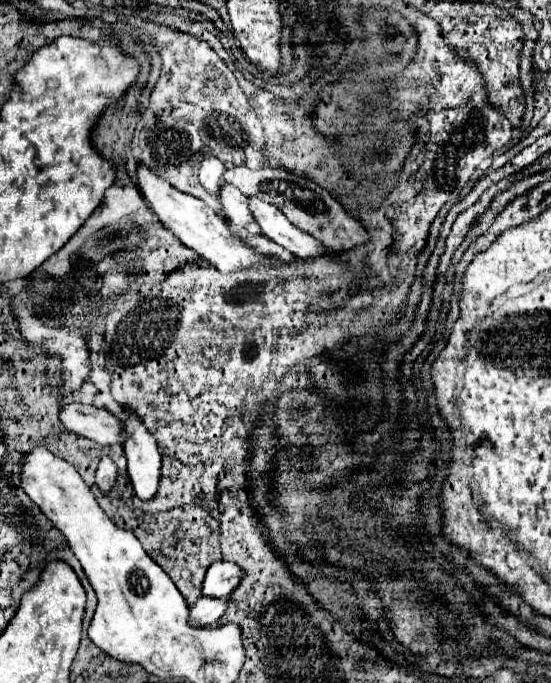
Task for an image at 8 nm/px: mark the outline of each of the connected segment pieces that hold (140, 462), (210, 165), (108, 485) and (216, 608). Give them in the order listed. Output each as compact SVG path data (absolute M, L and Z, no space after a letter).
M125 410L129 422L125 422L125 456L127 456L127 472L133 484L133 490L139 500L147 502L155 498L159 480L161 480L161 454L157 450L155 438L151 438L149 430L141 424L139 416L133 410Z
M207 156L201 162L201 170L199 170L199 180L203 184L203 188L209 194L219 194L219 188L223 186L223 172L225 172L225 164L213 156Z
M103 454L99 468L95 472L95 486L99 488L101 494L107 496L113 490L115 480L117 480L117 466L113 464L113 460L107 454Z
M203 596L197 600L195 606L191 606L191 622L193 624L207 624L207 626L215 626L217 620L225 614L225 610L229 608L229 598L209 598Z

